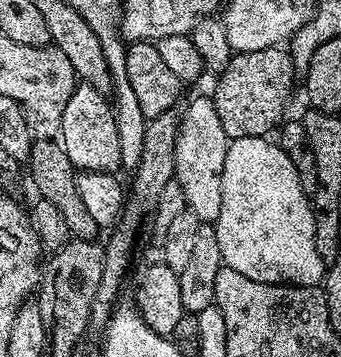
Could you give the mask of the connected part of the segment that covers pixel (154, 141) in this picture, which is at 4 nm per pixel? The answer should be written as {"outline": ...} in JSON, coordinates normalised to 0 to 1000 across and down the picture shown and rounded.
{"outline":[[[522,297],[484,305],[460,328],[431,336],[425,361],[425,406],[413,412],[413,451],[390,471],[396,490],[378,513],[378,555],[361,571],[361,597],[343,633],[323,650],[326,658],[308,669],[302,717],[308,742],[296,754],[296,798],[284,798],[284,832],[273,832],[267,866],[267,916],[284,922],[311,919],[326,894],[326,877],[343,857],[352,835],[349,812],[361,804],[361,779],[384,748],[384,711],[396,703],[396,655],[419,625],[419,611],[452,594],[472,538],[484,518],[496,518],[513,499],[513,409],[525,381],[525,356],[537,345],[537,311]]]}

